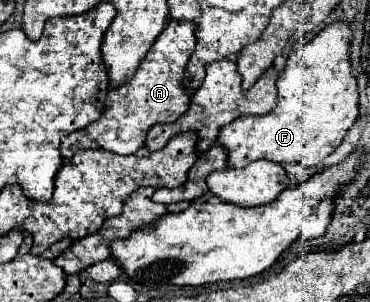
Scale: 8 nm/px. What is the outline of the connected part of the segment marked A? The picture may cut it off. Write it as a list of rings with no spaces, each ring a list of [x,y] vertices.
[[[169,22],[159,34],[133,80],[119,88],[109,88],[103,116],[79,132],[71,132],[61,142],[61,156],[69,160],[77,150],[107,150],[115,154],[135,154],[143,144],[147,130],[161,122],[175,122],[189,108],[189,94],[183,86],[183,72],[189,54],[195,48],[195,24]]]

